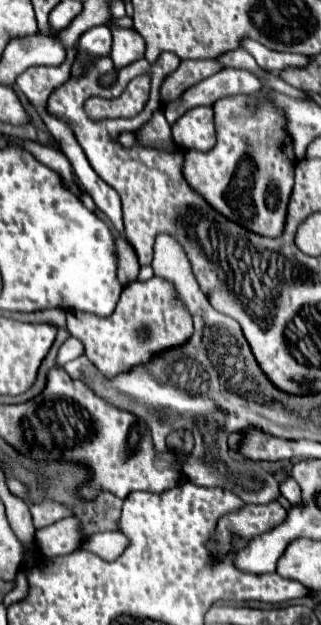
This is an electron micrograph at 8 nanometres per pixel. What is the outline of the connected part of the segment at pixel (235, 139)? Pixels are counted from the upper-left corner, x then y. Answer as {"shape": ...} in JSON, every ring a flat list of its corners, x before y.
{"shape":[[228,96,214,104,214,120,218,124,216,146,206,154,184,152,186,182,224,218,258,236,282,236,296,166,284,116,268,102,250,112,248,96]]}

